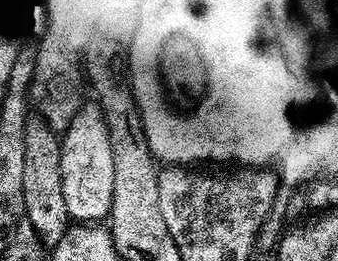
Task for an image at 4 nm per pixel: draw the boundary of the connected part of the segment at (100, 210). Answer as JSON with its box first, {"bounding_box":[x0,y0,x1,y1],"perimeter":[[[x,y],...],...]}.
{"bounding_box":[59,107,113,226],"perimeter":[[[99,107],[80,108],[70,127],[62,133],[59,157],[61,191],[65,194],[68,217],[83,226],[106,221],[113,202],[113,146],[109,142],[109,130]]]}

